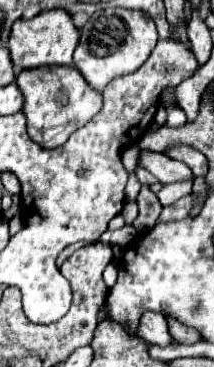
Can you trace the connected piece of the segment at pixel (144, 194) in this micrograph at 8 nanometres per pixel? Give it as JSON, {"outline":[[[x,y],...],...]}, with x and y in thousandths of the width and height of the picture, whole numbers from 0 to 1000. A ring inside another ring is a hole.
{"outline":[[[668,504],[640,537],[640,559],[650,559],[650,591],[621,602],[621,613],[659,629],[659,624],[706,624],[743,586],[762,559],[734,548],[734,531],[696,515],[696,504]]]}

